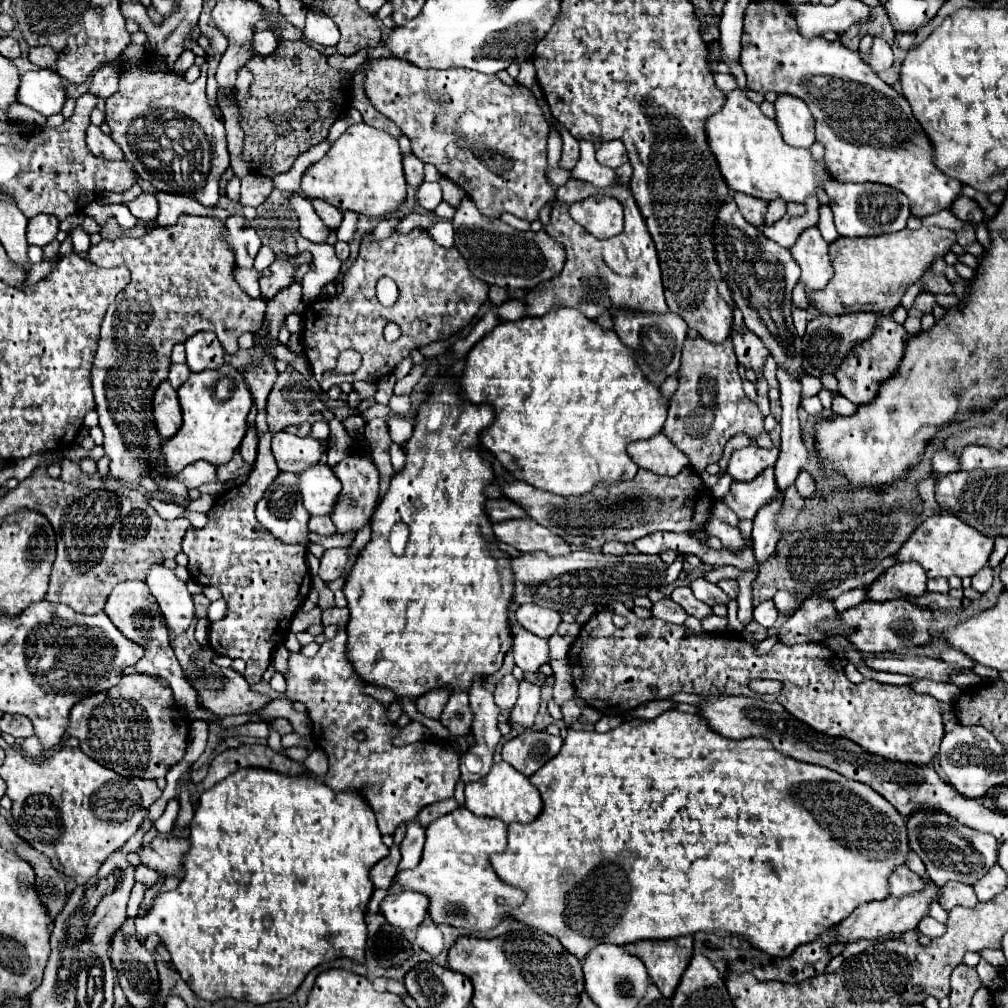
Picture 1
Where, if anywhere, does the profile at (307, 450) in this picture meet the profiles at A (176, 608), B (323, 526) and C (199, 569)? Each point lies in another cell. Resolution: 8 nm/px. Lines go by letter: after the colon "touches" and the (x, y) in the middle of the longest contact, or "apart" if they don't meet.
A: apart
B: apart
C: touches (273, 455)

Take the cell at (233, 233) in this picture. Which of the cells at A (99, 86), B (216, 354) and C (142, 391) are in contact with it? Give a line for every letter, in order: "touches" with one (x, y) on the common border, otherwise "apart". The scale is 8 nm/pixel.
A: apart
B: apart
C: touches (229, 244)

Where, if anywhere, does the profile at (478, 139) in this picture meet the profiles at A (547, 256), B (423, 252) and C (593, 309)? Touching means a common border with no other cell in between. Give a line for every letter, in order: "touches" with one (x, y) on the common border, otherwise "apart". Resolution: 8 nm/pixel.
A: touches (478, 209)
B: apart
C: touches (556, 198)

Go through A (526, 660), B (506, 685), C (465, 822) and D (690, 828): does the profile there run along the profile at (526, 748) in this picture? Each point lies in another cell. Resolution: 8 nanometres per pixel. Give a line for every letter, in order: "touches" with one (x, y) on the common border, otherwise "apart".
A: apart
B: apart
C: apart
D: touches (549, 760)

